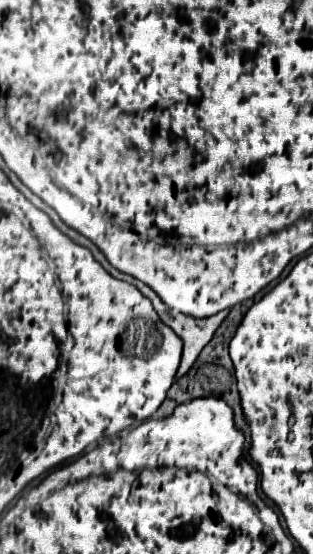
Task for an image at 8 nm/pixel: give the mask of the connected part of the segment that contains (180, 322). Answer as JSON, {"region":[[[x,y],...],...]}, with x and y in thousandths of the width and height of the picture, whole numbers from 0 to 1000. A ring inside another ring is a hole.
{"region":[[[364,487],[351,491],[364,502],[383,502],[396,509],[415,509],[428,513],[492,552],[492,560],[505,563],[505,570],[588,614],[588,635],[581,635],[581,653],[575,653],[575,664],[569,664],[569,675],[562,682],[588,679],[601,671],[601,664],[620,657],[620,650],[633,646],[639,632],[677,614],[684,599],[696,596],[696,588],[709,585],[709,578],[728,570],[735,560],[709,560],[671,574],[613,574],[613,570],[594,570],[594,567],[575,567],[575,563],[556,563],[543,556],[530,556],[518,549],[518,542],[447,505],[422,502],[422,498],[403,498],[390,495],[383,487]]]}

